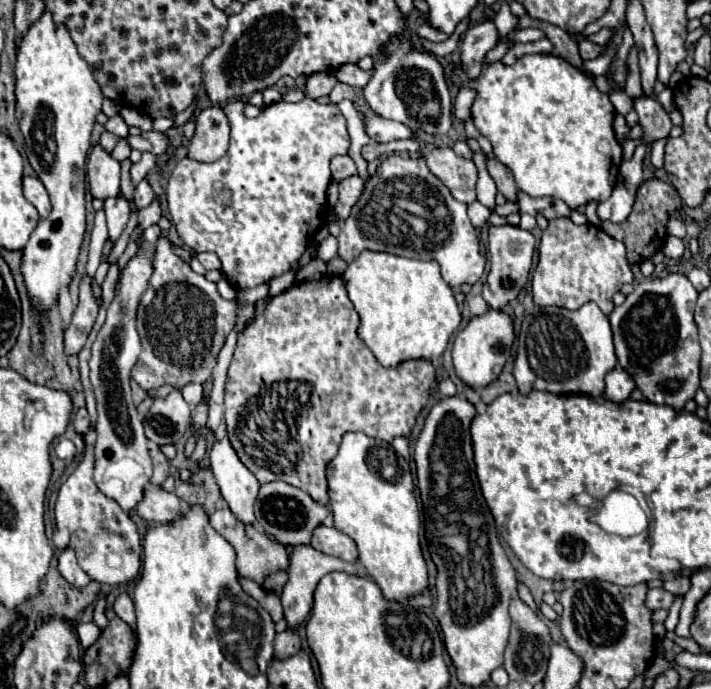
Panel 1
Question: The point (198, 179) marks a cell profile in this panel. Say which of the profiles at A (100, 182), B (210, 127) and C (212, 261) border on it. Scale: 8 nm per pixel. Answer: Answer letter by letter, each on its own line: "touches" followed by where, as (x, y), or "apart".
A: apart
B: touches (228, 142)
C: touches (212, 252)

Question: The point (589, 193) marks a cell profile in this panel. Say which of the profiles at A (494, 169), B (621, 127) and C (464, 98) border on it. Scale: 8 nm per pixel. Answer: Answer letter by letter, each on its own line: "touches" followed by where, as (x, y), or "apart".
A: touches (507, 168)
B: touches (613, 130)
C: touches (474, 98)

